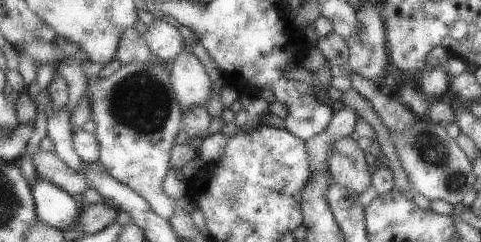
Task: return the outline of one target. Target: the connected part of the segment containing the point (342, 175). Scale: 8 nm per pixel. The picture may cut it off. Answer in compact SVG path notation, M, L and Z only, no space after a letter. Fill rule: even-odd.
M351 136L334 143L328 168L335 184L362 195L372 183L372 174L366 163L366 154Z

